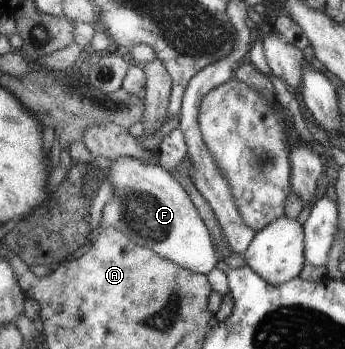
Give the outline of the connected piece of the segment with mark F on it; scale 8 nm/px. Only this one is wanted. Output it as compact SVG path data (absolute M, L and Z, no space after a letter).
M121 156L111 161L113 163L106 179L114 187L114 196L108 200L104 207L103 217L100 221L101 230L108 227L120 229L130 237L134 244L142 245L157 253L158 256L174 261L190 272L202 273L207 276L218 260L217 253L208 237L206 226L198 217L196 208L176 179L160 165L145 163L136 157Z

